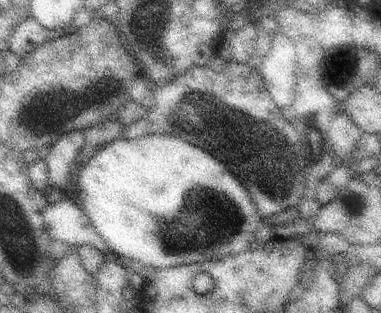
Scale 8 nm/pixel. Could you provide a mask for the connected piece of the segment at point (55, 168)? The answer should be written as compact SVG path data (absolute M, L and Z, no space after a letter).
M76 130L64 134L48 152L48 184L58 190L68 190L74 172L78 170L78 156L84 146L84 132Z

